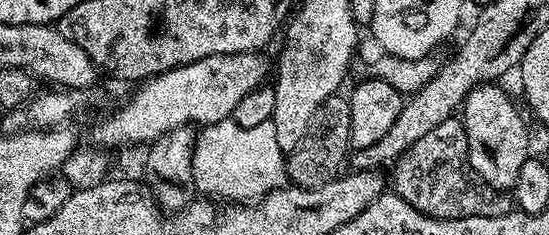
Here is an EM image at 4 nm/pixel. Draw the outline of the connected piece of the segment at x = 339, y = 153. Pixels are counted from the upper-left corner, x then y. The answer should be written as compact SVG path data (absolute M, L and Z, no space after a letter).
M336 93L320 103L317 113L313 113L313 121L309 121L309 129L301 145L297 145L297 149L286 156L287 178L294 186L320 187L336 178L344 170L349 159L349 152L352 150L349 137L351 104L344 96L343 99L341 96L342 94Z

